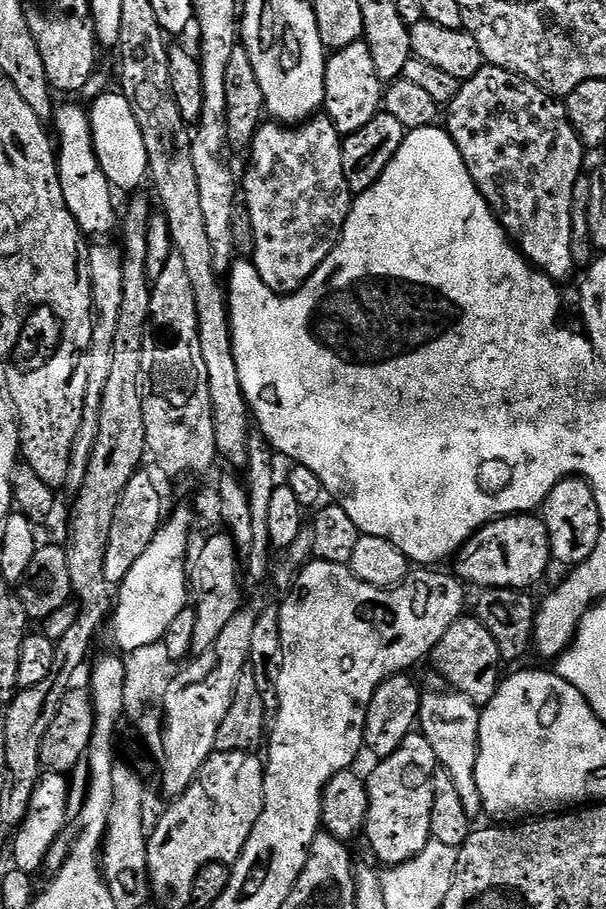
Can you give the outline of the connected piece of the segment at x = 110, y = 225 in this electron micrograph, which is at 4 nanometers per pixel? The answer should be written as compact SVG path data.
M77 103L64 104L61 108L59 105L54 112L62 194L66 198L66 206L70 214L74 214L78 222L80 231L89 237L96 236L92 238L104 238L107 237L104 236L107 232L115 233L118 228L118 212L116 216L116 204L112 201L114 189L109 184L106 174L102 174L98 166L98 158L92 141L92 118L89 109L83 103Z

